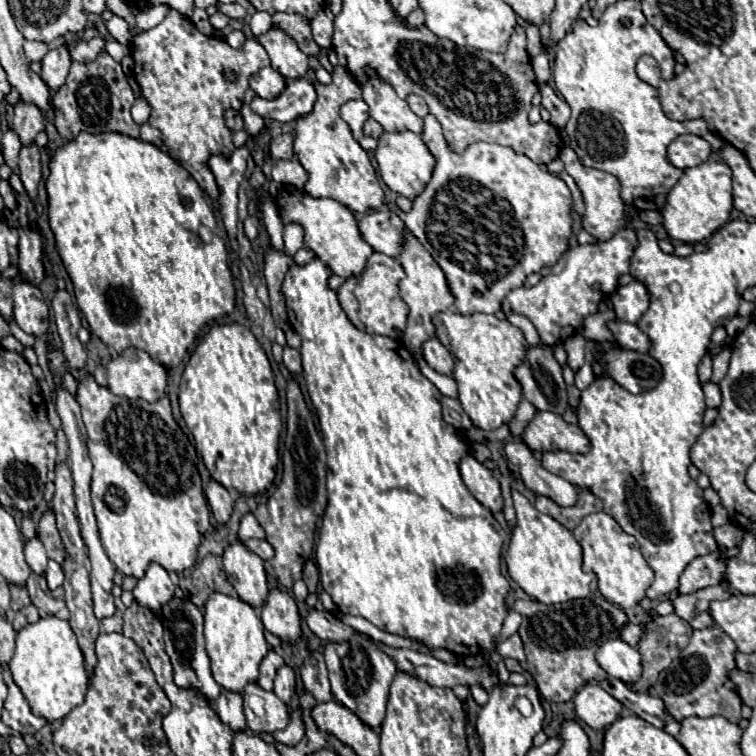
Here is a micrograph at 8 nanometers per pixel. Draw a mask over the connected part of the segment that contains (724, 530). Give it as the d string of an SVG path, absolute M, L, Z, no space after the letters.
M730 522L724 524L724 526L714 528L714 538L716 538L716 542L718 542L720 548L734 548L734 546L740 546L742 536L744 536L742 528L738 528L738 526L730 524Z

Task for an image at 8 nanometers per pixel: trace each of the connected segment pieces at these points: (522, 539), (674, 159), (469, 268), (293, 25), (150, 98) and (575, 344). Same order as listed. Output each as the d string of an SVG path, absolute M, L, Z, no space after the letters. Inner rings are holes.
M512 490L518 526L512 530L506 566L510 578L532 598L542 604L560 604L568 600L586 598L597 589L594 573L582 570L582 546L560 522L548 514L540 514L520 492Z
M684 134L684 136L678 136L668 146L668 160L676 168L684 170L708 160L710 152L712 152L712 146L704 138L694 134Z
M432 114L424 118L422 140L436 156L436 168L426 190L414 200L412 210L408 214L402 212L400 218L404 220L408 230L420 240L420 244L430 252L430 256L438 262L438 266L444 270L450 290L456 298L454 302L456 310L460 314L472 312L496 314L502 306L504 296L510 290L522 286L528 274L540 272L544 266L554 266L556 260L568 250L574 212L572 194L562 178L552 176L548 170L542 170L528 156L518 154L508 146L476 142L470 144L464 154L452 152L442 136L440 122ZM468 240L478 248L478 252L486 252L494 260L496 264L494 272L486 272L484 268L478 266L478 262L472 262L468 256L458 254L458 246L462 246L460 242Z
M276 12L276 14L272 16L272 22L276 24L276 28L280 28L282 32L286 32L286 34L298 44L298 48L300 48L304 54L308 54L308 56L318 56L320 46L314 42L312 32L310 32L310 24L308 24L302 16Z
M170 10L170 14L158 26L154 26L146 32L140 32L132 38L130 54L134 58L134 78L138 82L142 98L152 108L148 124L160 132L162 144L194 176L194 180L212 198L212 204L218 210L220 188L214 180L214 174L208 168L208 158L214 154L230 156L236 150L236 146L232 144L232 132L228 130L228 126L224 122L224 112L228 108L240 110L244 92L248 90L250 76L256 74L260 68L270 66L270 58L268 58L264 46L256 40L246 40L246 44L242 48L232 48L226 40L218 40L214 36L204 36L202 32L196 30L196 26L188 18L180 16L180 12L176 12L176 10ZM224 70L234 70L236 82L224 80L224 76L222 76Z
M582 334L570 336L564 342L564 350L568 354L568 366L572 370L578 370L580 366L584 366L584 344L586 344L586 338Z

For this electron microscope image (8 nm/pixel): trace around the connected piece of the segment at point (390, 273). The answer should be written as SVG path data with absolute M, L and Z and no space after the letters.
M374 252L368 258L368 266L362 276L348 278L344 286L338 288L338 300L348 314L350 322L368 332L368 334L382 334L390 338L398 338L406 330L406 318L408 318L408 306L398 294L398 282L404 278L404 268L396 258L384 256L380 252Z

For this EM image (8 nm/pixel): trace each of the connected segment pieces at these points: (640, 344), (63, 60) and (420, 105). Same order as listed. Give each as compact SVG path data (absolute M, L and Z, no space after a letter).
M614 320L608 326L610 326L612 334L616 336L616 342L620 342L622 348L636 350L636 352L642 352L642 354L646 354L650 350L650 346L652 346L650 338L636 324Z
M60 44L58 48L52 48L44 60L42 60L42 80L50 86L50 90L56 90L60 88L60 84L64 84L66 76L68 76L68 70L70 70L70 64L72 64L72 58L70 58L70 50L66 44Z
M410 94L410 96L406 98L406 102L408 102L410 110L412 110L416 116L424 118L424 116L428 114L428 106L426 106L426 102L424 102L420 96L416 96L416 94Z

